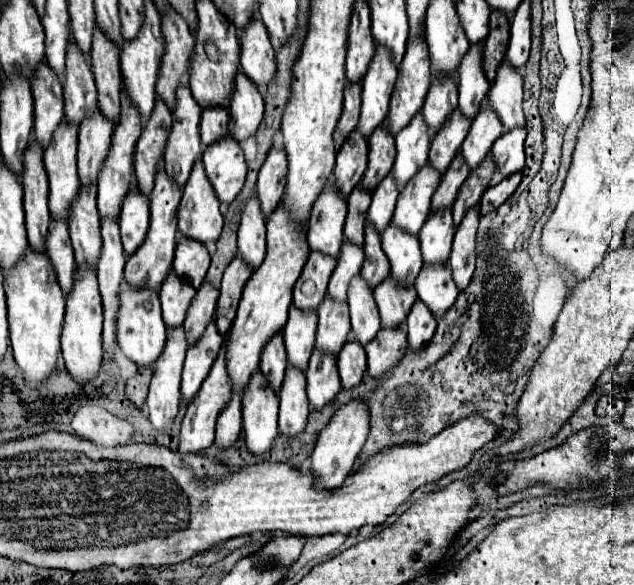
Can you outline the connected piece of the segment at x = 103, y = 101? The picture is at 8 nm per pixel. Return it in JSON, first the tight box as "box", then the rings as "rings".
{"box":[92,31,122,125],"rings":[[[96,31],[96,39],[92,43],[92,73],[98,87],[98,103],[100,113],[112,121],[114,125],[120,119],[120,93],[122,93],[122,79],[120,79],[120,61],[116,55],[116,47]]]}

